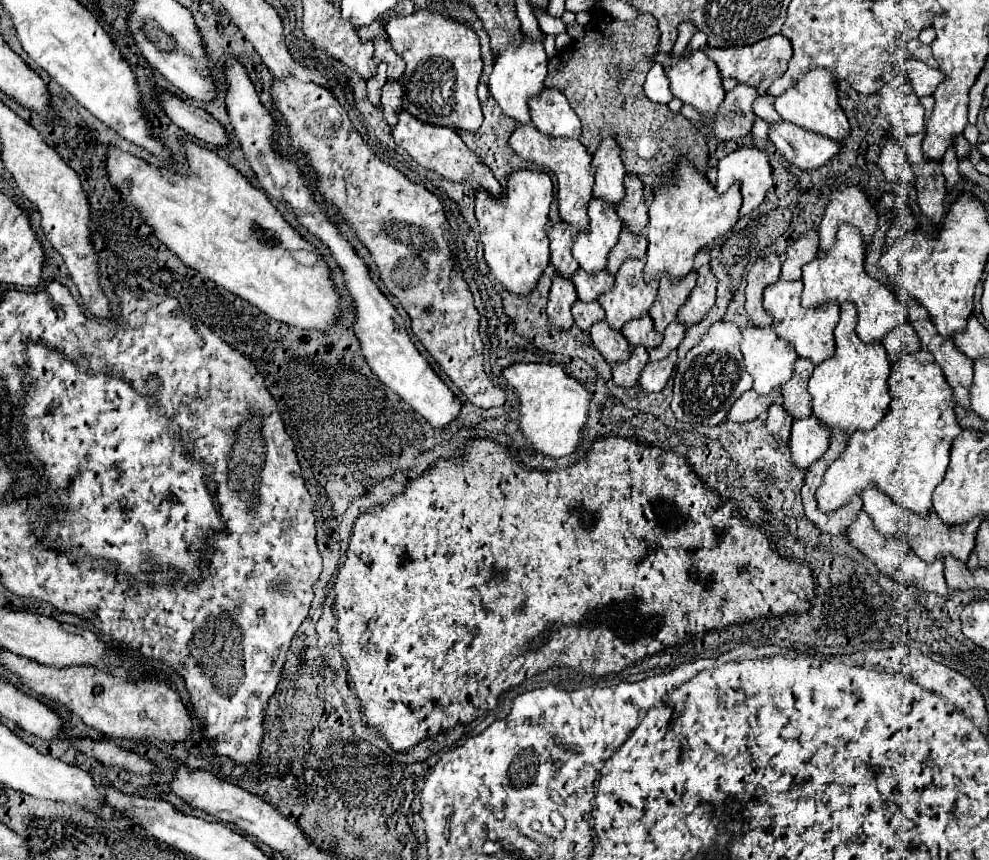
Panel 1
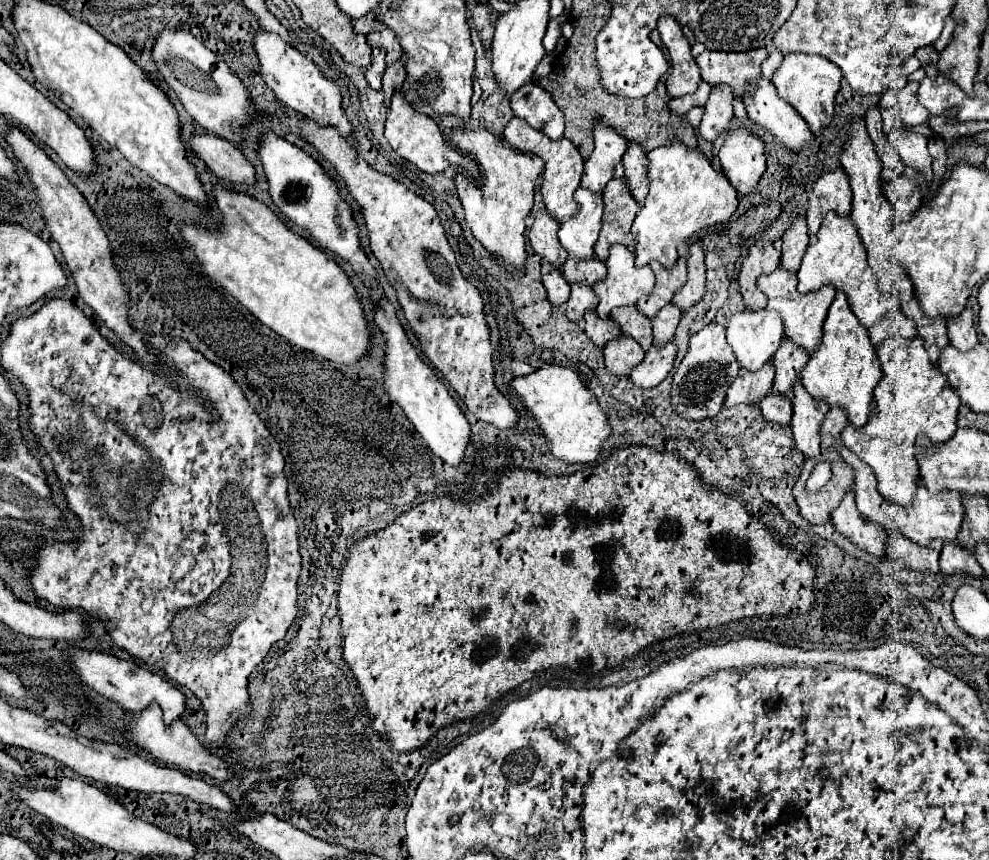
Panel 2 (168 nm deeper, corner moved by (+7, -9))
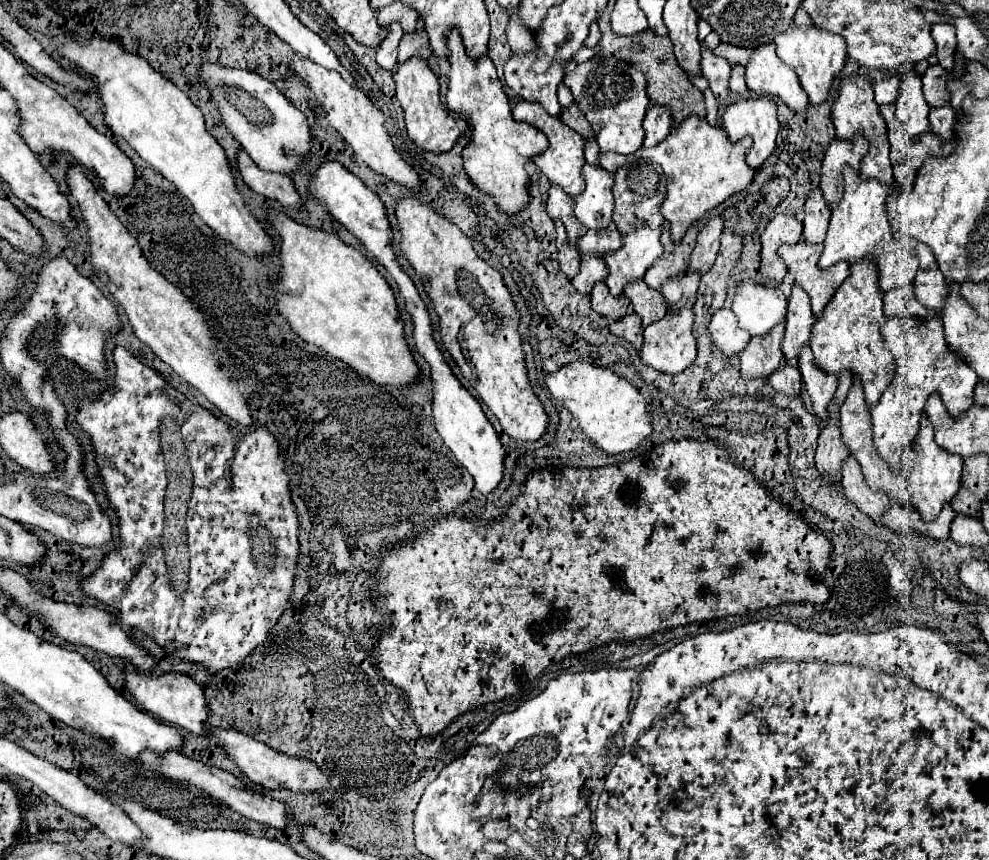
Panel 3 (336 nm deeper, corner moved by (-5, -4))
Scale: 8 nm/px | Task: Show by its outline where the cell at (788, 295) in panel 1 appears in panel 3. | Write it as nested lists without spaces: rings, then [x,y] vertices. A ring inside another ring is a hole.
[[[805,242],[779,248],[779,256],[787,266],[787,274],[791,282],[801,286],[809,294],[815,318],[823,316],[829,298],[835,296],[835,290],[849,276],[847,262],[839,262],[827,270],[817,268],[821,248],[823,248],[821,244],[805,244]]]

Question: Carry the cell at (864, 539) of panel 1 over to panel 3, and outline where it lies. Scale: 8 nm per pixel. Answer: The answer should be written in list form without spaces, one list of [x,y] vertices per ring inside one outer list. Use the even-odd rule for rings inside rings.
[[[849,456],[843,466],[841,486],[845,488],[845,494],[855,504],[855,508],[859,508],[863,514],[867,514],[875,524],[881,524],[883,510],[887,510],[887,506],[891,506],[891,502],[885,494],[877,494],[877,492],[869,490],[869,486],[865,484],[861,466],[857,464],[857,460],[853,456]]]

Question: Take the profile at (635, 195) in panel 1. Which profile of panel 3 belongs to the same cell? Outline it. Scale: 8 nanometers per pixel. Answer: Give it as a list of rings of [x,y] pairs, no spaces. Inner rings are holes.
[[[653,106],[647,110],[647,116],[643,120],[643,130],[645,130],[645,142],[643,148],[657,146],[671,134],[671,114],[667,108]]]

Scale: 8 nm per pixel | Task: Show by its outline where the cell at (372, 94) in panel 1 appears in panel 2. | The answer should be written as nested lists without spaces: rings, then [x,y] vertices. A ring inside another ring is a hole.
[[[381,47],[373,49],[373,63],[369,65],[369,69],[365,71],[365,77],[369,81],[369,85],[375,91],[381,91],[381,77],[385,71],[385,51]]]

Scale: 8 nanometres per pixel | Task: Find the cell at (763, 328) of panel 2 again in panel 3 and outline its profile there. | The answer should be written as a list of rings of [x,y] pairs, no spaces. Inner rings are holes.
[[[745,280],[737,286],[733,312],[743,330],[751,336],[763,336],[775,324],[785,324],[787,298],[779,288],[767,288]]]

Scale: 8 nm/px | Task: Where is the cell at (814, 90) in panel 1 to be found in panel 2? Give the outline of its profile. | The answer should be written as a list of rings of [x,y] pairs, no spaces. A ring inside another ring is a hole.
[[[787,53],[779,69],[773,73],[773,83],[779,91],[779,97],[787,99],[799,115],[807,121],[813,133],[819,133],[825,125],[831,123],[833,119],[833,103],[835,95],[839,91],[839,81],[841,81],[841,71],[837,69],[835,63],[821,55],[807,55],[807,53]]]

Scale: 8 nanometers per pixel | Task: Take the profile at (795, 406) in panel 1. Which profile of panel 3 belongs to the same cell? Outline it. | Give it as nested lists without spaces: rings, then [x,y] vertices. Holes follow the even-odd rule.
[[[795,286],[789,298],[789,312],[785,322],[785,338],[781,344],[781,350],[789,364],[797,366],[799,350],[803,346],[809,346],[811,342],[811,326],[815,324],[815,316],[809,306],[809,298],[803,292],[803,288]]]

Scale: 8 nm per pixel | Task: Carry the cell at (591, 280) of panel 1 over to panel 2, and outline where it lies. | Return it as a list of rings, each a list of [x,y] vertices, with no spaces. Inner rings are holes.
[[[595,255],[589,257],[589,259],[573,259],[573,257],[567,257],[565,265],[563,265],[563,275],[569,283],[587,283],[587,285],[593,285],[595,281],[603,279],[607,273],[607,267],[603,261],[599,261]]]

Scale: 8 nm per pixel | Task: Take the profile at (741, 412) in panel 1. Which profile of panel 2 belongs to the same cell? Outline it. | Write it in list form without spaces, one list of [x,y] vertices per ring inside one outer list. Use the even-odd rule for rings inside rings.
[[[767,361],[759,371],[741,369],[727,389],[725,403],[759,403],[773,385],[773,363]]]

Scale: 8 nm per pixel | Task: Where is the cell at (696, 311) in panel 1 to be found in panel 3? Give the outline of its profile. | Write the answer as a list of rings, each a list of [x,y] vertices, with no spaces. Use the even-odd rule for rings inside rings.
[[[719,216],[711,218],[705,228],[697,236],[697,246],[691,252],[691,270],[699,270],[699,274],[705,274],[715,264],[715,256],[719,250],[719,236],[723,232],[723,220]]]

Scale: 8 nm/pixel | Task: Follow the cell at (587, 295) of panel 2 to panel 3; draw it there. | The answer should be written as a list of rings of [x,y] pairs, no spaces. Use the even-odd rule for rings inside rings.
[[[587,254],[581,256],[581,270],[573,280],[575,290],[579,290],[579,294],[591,294],[593,286],[597,282],[603,282],[607,278],[607,264],[603,262],[603,258],[595,256],[595,254]]]

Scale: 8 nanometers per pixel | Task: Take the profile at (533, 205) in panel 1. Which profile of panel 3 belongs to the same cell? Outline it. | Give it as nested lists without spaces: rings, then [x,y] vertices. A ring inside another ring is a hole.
[[[449,34],[451,70],[449,70],[449,92],[447,104],[459,116],[467,116],[471,124],[471,142],[463,150],[463,168],[475,188],[491,196],[495,206],[507,214],[521,214],[529,204],[529,174],[525,172],[527,160],[543,154],[549,148],[545,134],[529,124],[519,124],[511,116],[509,100],[499,82],[493,62],[483,56],[479,62],[465,54],[461,36]]]

